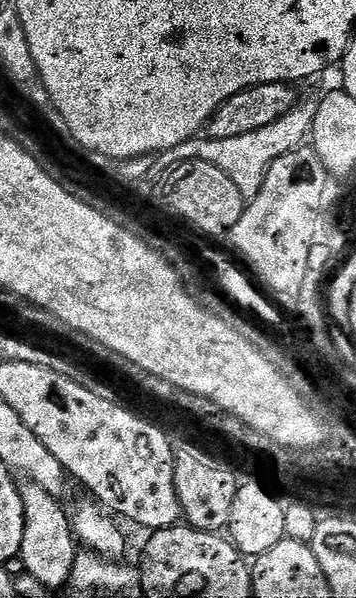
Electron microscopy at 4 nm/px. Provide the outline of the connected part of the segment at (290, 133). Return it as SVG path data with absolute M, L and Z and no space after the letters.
M313 98L305 99L295 103L293 109L284 113L284 117L280 117L280 121L272 121L272 125L264 125L264 129L244 133L244 137L207 138L206 147L187 145L177 148L176 155L179 155L177 158L182 161L199 159L208 161L208 165L216 165L216 169L220 169L233 181L236 189L240 189L240 193L247 201L252 200L260 193L264 185L264 177L268 177L268 169L272 169L272 161L284 157L284 153L292 153L311 138L318 105Z

